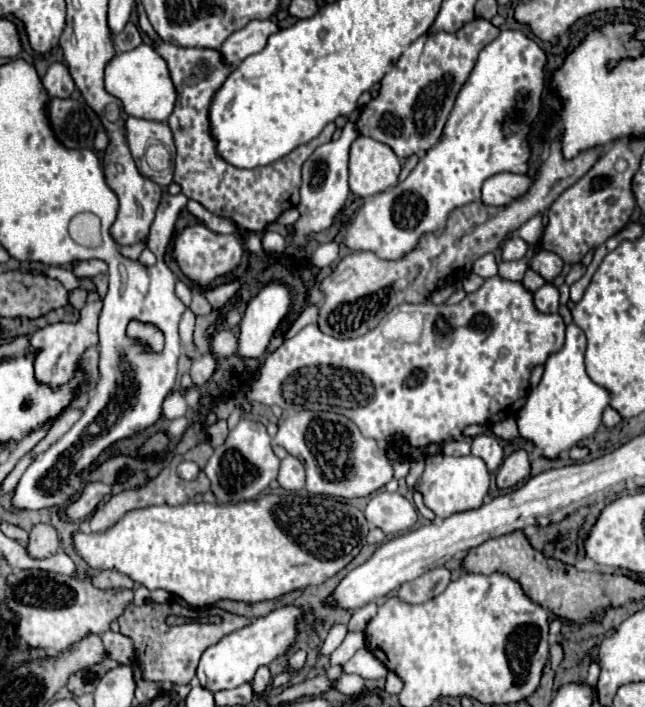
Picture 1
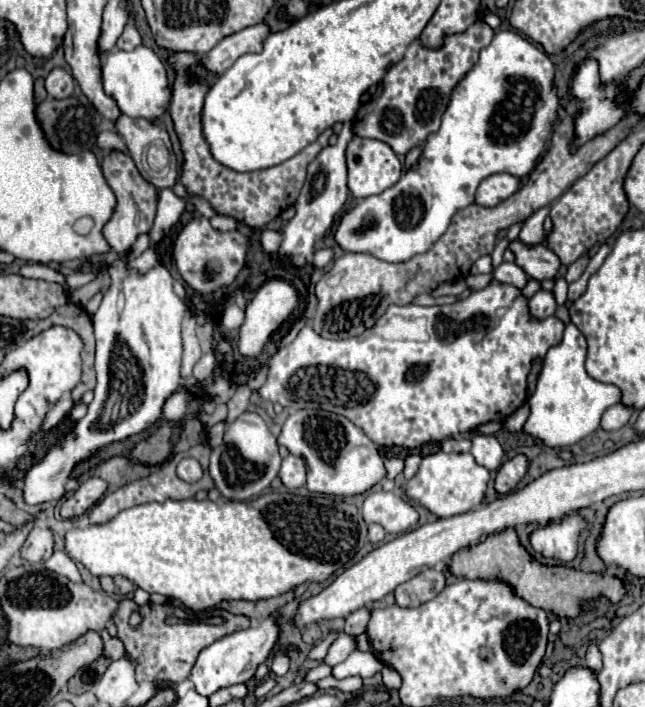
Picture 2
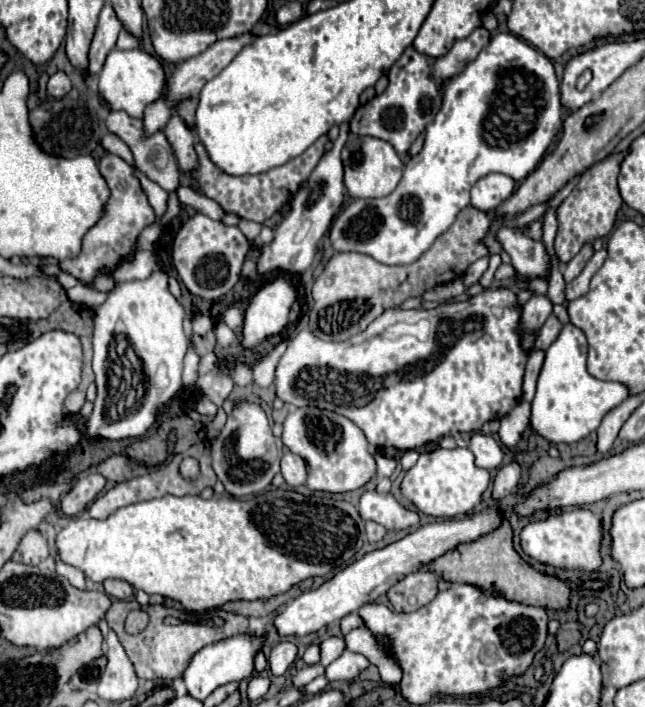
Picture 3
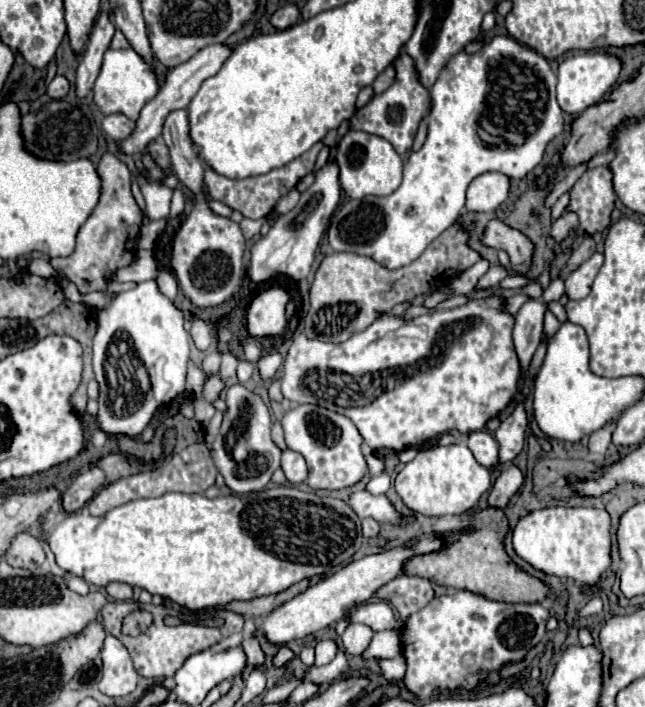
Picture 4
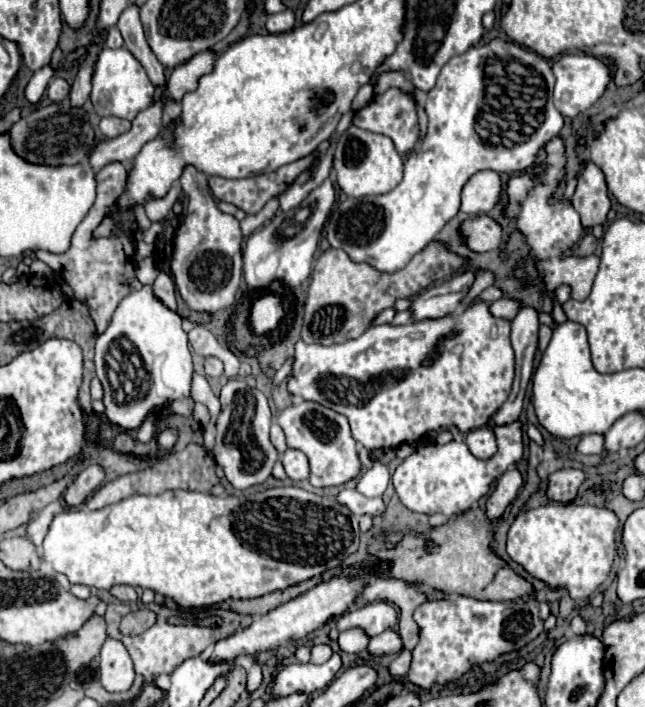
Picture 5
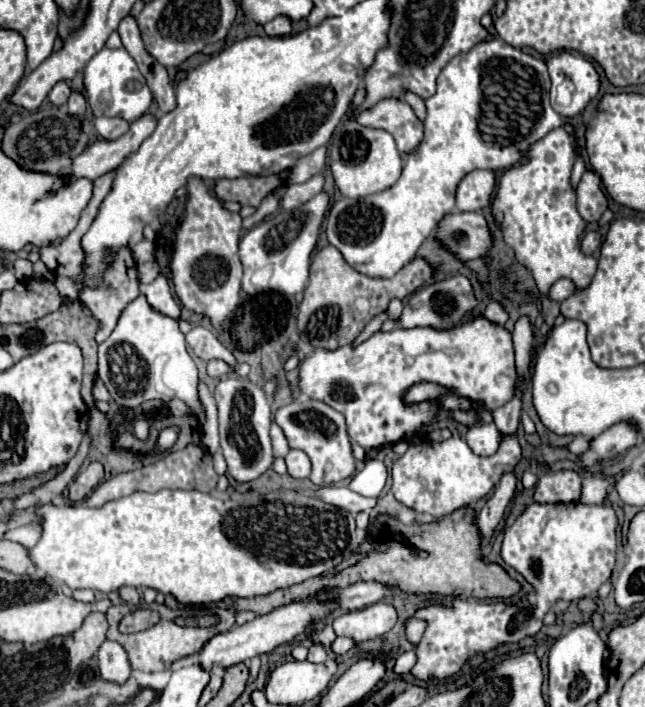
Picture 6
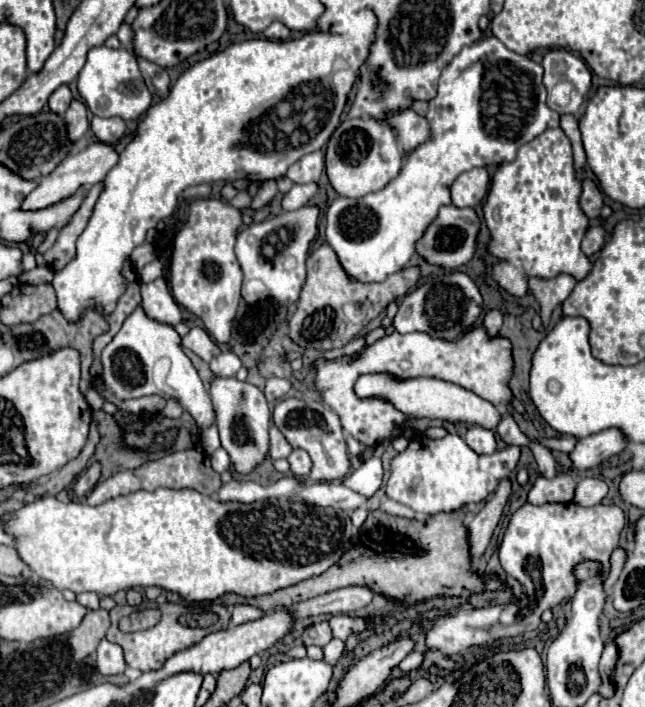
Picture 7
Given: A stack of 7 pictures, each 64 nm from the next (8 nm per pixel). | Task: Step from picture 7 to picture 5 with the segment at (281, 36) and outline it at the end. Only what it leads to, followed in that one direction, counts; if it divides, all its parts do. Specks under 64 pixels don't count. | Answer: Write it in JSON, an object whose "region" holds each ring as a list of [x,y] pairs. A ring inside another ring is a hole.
{"region":[[[288,8],[288,10],[284,10],[284,12],[272,14],[272,16],[268,18],[268,22],[266,22],[266,28],[268,28],[268,32],[272,32],[272,34],[280,34],[280,32],[292,30],[294,24],[296,24],[296,14],[294,14],[294,10]]]}

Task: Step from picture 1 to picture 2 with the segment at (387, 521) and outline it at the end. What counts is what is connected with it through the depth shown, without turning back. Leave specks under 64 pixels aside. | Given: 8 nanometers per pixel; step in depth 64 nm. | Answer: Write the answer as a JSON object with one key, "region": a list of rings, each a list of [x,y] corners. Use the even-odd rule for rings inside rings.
{"region":[[[372,492],[362,506],[366,524],[380,524],[390,534],[402,534],[416,526],[418,512],[394,492]]]}

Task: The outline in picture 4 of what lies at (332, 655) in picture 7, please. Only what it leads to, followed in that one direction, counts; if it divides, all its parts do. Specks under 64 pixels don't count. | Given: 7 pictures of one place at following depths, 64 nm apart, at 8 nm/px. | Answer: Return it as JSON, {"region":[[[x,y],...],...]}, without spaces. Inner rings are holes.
{"region":[[[350,624],[342,634],[342,644],[348,654],[362,654],[372,640],[372,630],[366,624]]]}

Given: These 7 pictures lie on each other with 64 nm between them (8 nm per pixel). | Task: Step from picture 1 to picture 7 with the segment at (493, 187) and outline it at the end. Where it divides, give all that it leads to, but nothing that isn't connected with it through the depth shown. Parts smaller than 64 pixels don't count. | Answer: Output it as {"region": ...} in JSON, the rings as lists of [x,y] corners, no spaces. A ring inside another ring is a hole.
{"region":[[[472,168],[460,174],[450,186],[452,204],[458,208],[476,208],[484,202],[490,188],[490,174],[486,168]]]}

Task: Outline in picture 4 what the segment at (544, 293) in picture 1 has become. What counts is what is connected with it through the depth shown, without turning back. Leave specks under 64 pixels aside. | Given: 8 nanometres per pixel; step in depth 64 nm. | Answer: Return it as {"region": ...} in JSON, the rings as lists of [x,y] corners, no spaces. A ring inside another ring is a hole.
{"region":[[[528,300],[520,312],[516,314],[516,324],[514,324],[514,346],[522,364],[522,374],[520,374],[520,388],[522,380],[526,376],[526,368],[530,364],[532,354],[536,352],[540,340],[542,340],[542,324],[544,324],[544,314],[548,306],[546,302],[540,300]]]}

